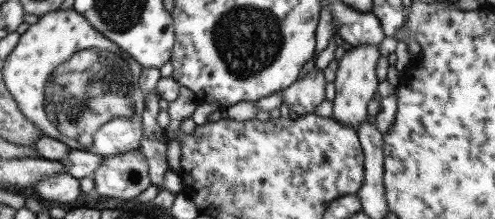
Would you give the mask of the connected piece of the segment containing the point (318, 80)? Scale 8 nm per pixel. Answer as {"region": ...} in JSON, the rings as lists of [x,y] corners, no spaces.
{"region":[[[312,67],[293,86],[281,91],[282,101],[295,111],[297,116],[315,113],[315,106],[325,99],[323,95],[325,84],[324,71]]]}

